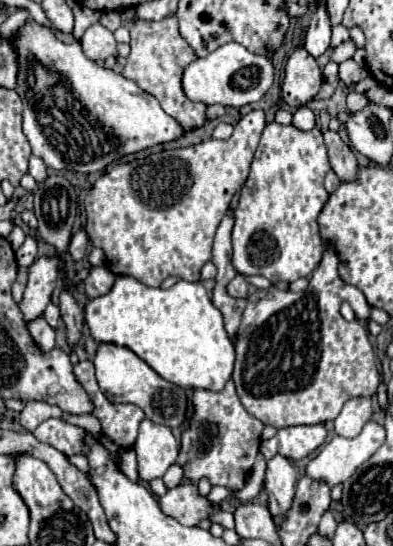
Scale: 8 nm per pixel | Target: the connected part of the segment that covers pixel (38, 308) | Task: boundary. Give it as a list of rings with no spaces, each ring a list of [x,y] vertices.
[[[40,257],[30,265],[28,285],[22,301],[18,303],[24,315],[24,323],[32,323],[34,319],[38,319],[50,303],[50,295],[58,279],[58,263],[58,257]]]

